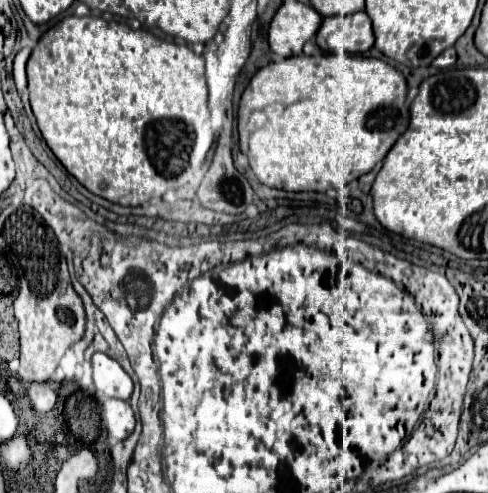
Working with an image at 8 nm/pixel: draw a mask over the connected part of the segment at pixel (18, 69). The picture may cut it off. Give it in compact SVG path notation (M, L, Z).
M22 48L16 58L14 58L14 82L16 82L16 88L22 90L26 86L26 60L30 56L30 48Z

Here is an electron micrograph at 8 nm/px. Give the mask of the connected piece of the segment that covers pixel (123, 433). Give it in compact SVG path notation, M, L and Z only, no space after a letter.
M108 398L102 406L102 422L110 434L110 438L124 440L132 434L136 426L134 412L128 402L118 400L118 398Z

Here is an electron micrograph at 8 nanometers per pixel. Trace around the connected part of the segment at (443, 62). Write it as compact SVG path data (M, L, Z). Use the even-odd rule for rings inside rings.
M448 48L448 50L444 50L444 54L440 54L434 60L434 66L436 68L446 68L446 66L452 66L454 62L456 62L456 50L454 48Z

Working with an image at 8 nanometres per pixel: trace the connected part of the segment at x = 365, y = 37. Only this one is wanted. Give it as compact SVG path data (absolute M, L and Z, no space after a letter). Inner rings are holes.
M356 12L352 16L332 16L326 18L316 34L322 50L346 50L346 52L366 52L374 44L372 22L366 12Z

